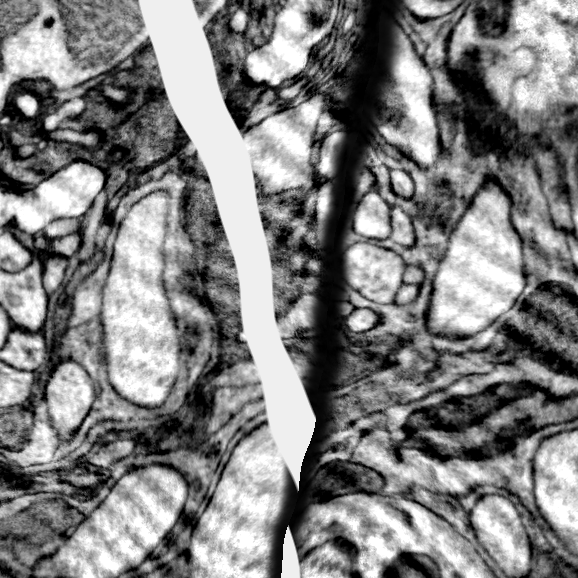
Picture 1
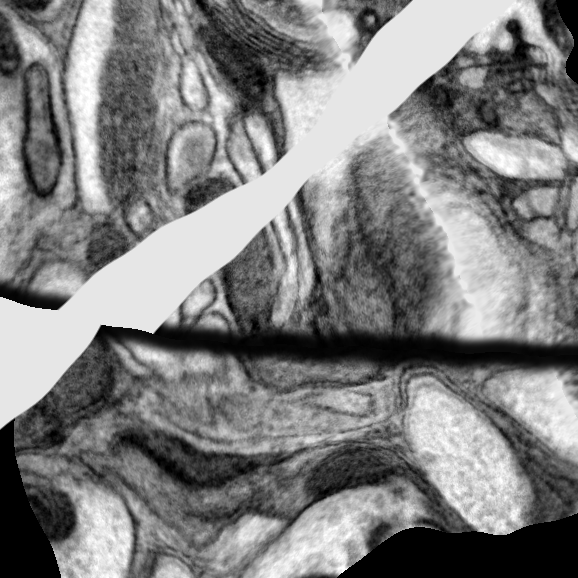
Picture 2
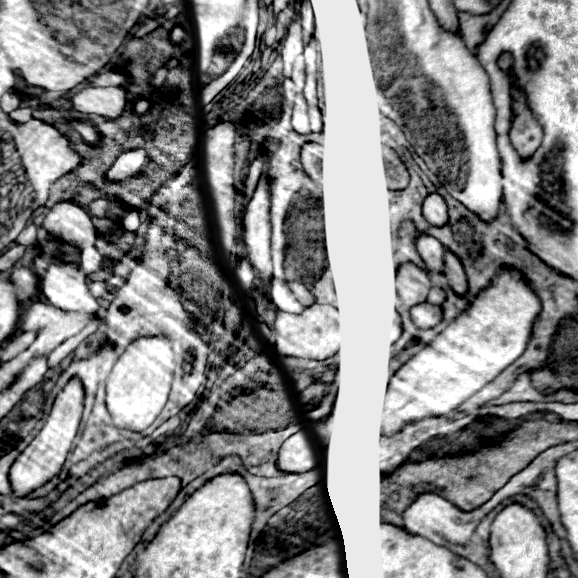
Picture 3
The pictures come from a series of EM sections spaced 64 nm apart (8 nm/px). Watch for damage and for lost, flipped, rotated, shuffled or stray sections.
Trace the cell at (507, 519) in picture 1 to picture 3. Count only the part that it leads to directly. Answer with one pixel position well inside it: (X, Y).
(518, 544)

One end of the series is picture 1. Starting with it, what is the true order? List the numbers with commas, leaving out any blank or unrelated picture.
1, 2, 3

